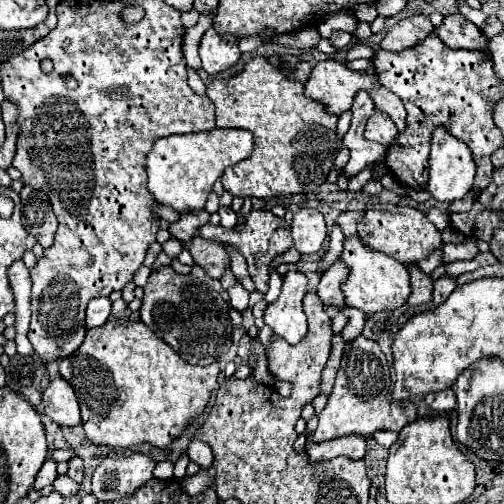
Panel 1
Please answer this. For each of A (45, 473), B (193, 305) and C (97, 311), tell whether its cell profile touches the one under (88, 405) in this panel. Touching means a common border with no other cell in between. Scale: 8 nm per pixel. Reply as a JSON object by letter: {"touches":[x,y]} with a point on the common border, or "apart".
{"A":"apart","B":{"touches":[174,348]},"C":{"touches":[99,325]}}

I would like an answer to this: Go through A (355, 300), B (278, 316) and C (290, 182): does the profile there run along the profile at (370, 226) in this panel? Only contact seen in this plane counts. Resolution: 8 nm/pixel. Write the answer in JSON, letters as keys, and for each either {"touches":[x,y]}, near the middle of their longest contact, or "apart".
{"A":{"touches":[380,252]},"B":"apart","C":"apart"}

